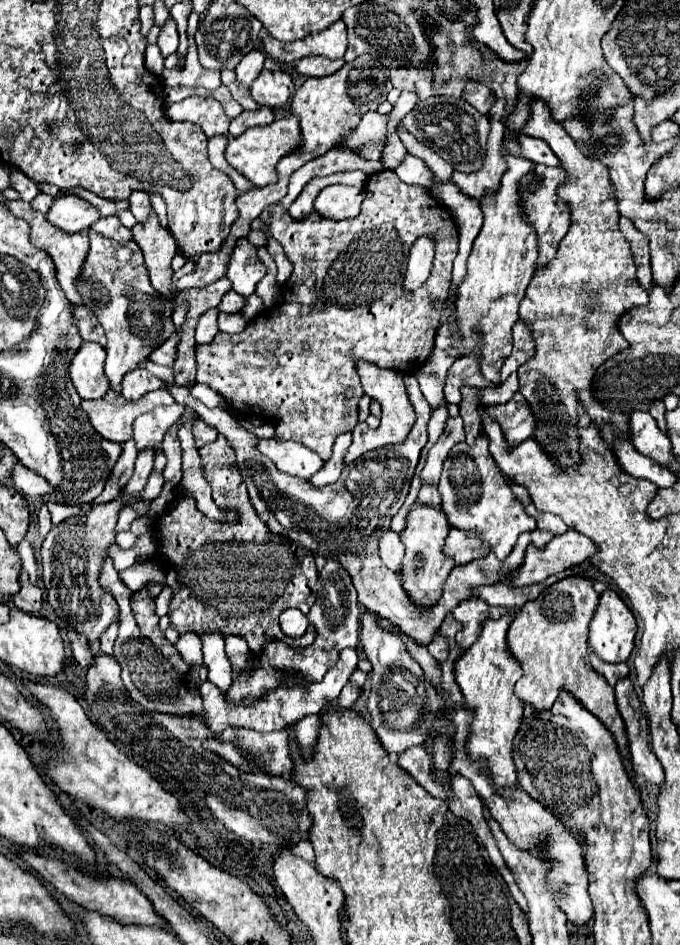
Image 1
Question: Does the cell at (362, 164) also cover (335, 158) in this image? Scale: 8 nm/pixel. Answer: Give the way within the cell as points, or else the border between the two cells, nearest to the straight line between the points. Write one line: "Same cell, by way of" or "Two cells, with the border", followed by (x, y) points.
Same cell, by way of (346, 157)

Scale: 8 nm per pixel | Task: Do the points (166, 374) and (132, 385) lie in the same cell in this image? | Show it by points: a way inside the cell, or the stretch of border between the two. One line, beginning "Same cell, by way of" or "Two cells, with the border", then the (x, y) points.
Two cells, with the border (139, 368), (151, 371), (154, 375), (156, 375), (156, 377), (158, 377), (158, 379), (161, 379), (164, 383), (167, 383), (167, 388)

